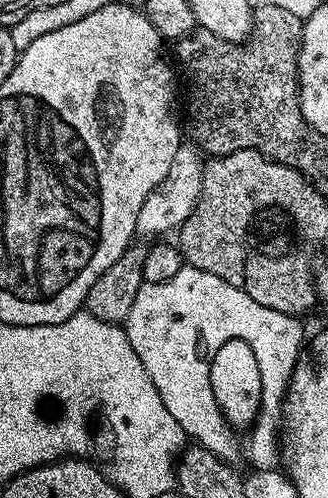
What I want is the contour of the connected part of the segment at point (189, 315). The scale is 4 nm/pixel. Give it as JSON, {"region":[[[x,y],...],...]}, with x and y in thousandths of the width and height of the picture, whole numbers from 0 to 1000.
{"region":[[[561,534],[552,542],[540,542],[540,550],[527,550],[527,558],[515,558],[515,566],[479,566],[476,570],[439,566],[430,574],[430,582],[418,582],[418,600],[405,606],[405,614],[393,622],[393,639],[381,645],[381,665],[393,679],[393,695],[405,695],[405,703],[418,703],[418,719],[430,719],[430,735],[442,735],[442,743],[454,743],[454,759],[466,759],[466,775],[479,775],[479,791],[491,791],[491,807],[503,807],[503,823],[515,823],[515,831],[527,831],[527,839],[540,839],[540,855],[552,855],[561,878],[579,880],[598,894],[631,900],[634,906],[689,928],[723,926],[716,922],[729,916],[729,884],[716,878],[726,876],[720,861],[707,859],[704,853],[692,849],[692,841],[674,831],[674,823],[662,815],[662,799],[649,799],[643,729],[662,711],[662,703],[674,703],[674,695],[686,695],[686,687],[732,683],[765,697],[771,711],[790,723],[796,815],[790,819],[790,837],[777,841],[777,849],[768,851],[759,861],[759,873],[765,873],[765,878],[753,884],[753,908],[765,914],[768,928],[777,930],[768,934],[774,934],[780,942],[796,942],[829,938],[857,916],[857,837],[863,833],[863,803],[875,797],[875,777],[887,765],[899,729],[912,723],[912,711],[930,697],[924,659],[912,649],[915,645],[902,641],[902,637],[884,635],[881,631],[857,631],[845,622],[820,622],[820,614],[796,614],[796,606],[771,606],[771,598],[759,598],[759,590],[747,590],[747,582],[735,582],[723,574],[698,574],[698,566],[662,558],[662,550],[637,550],[625,542],[601,542],[579,534]]]}

